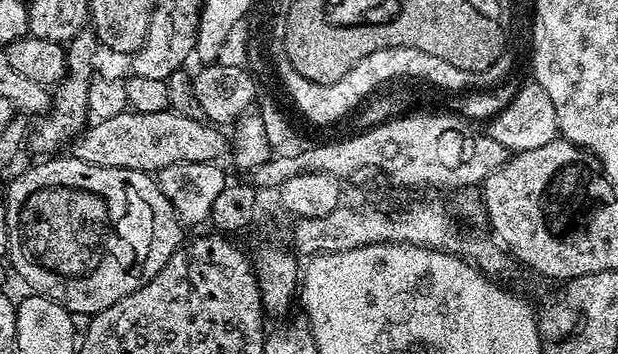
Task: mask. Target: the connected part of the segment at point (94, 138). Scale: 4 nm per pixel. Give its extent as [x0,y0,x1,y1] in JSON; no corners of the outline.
[74,110,228,173]

